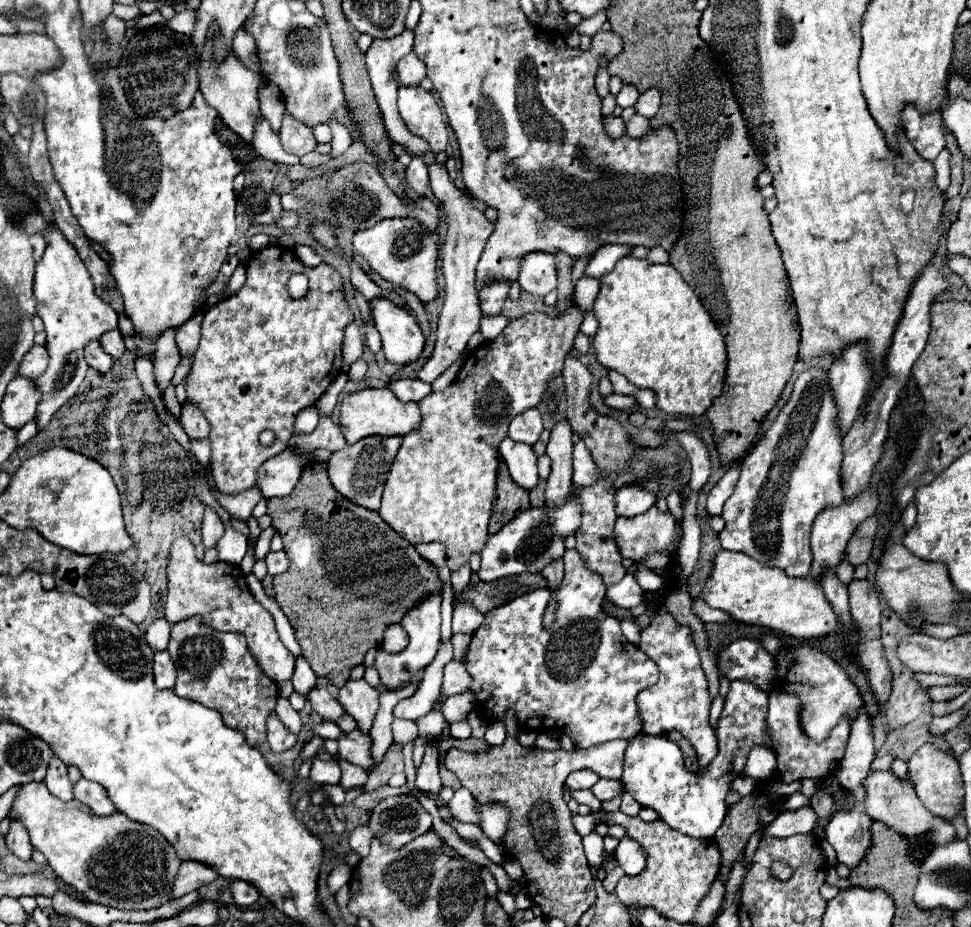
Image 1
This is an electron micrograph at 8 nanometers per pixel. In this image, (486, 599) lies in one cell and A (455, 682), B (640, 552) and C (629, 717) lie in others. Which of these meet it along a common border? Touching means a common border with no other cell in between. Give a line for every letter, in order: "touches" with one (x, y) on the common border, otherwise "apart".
A: apart
B: apart
C: touches (512, 599)

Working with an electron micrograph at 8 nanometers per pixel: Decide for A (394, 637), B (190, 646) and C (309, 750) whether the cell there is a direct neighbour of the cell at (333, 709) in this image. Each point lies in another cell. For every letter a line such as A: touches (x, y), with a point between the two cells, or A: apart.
A: apart
B: apart
C: apart

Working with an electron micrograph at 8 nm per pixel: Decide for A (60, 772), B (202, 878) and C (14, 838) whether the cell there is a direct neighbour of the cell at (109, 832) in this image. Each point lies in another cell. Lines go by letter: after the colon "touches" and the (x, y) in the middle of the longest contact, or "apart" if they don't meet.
A: touches (55, 795)
B: touches (175, 879)
C: touches (25, 828)

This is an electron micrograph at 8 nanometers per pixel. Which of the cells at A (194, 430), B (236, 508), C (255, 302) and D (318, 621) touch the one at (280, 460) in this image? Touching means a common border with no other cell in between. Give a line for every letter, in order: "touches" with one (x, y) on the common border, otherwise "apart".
A: apart
B: touches (259, 490)
C: touches (265, 461)
D: touches (292, 490)

